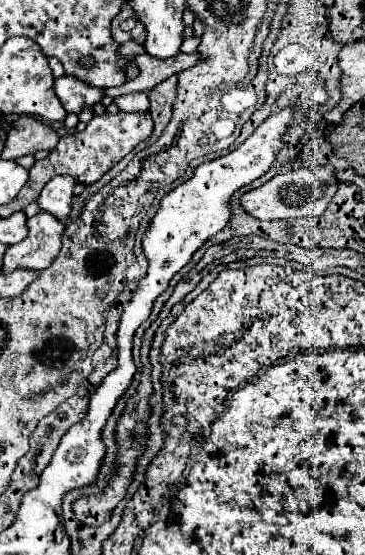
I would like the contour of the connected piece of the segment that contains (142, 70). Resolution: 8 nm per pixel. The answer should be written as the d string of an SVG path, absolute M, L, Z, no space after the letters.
M179 53L179 57L175 59L153 59L153 57L143 57L143 55L135 55L135 65L139 69L139 75L127 83L123 83L123 87L111 87L105 91L105 95L109 95L113 99L125 93L135 93L135 91L149 91L155 85L159 85L161 81L165 81L171 75L177 75L179 71L185 71L189 67L193 67L197 63L199 55L197 53Z

